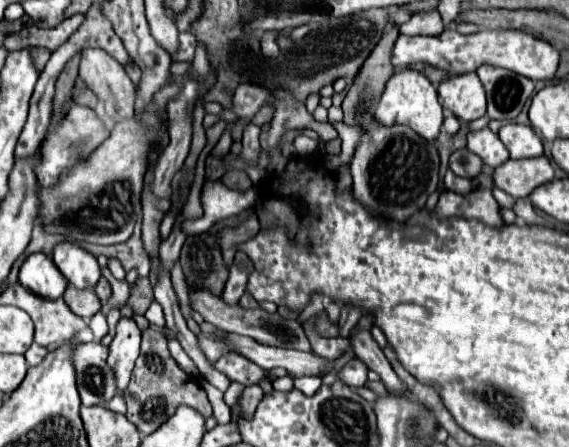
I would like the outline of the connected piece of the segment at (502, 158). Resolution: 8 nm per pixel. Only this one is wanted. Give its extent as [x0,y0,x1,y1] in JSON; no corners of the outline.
[466,128,508,168]

